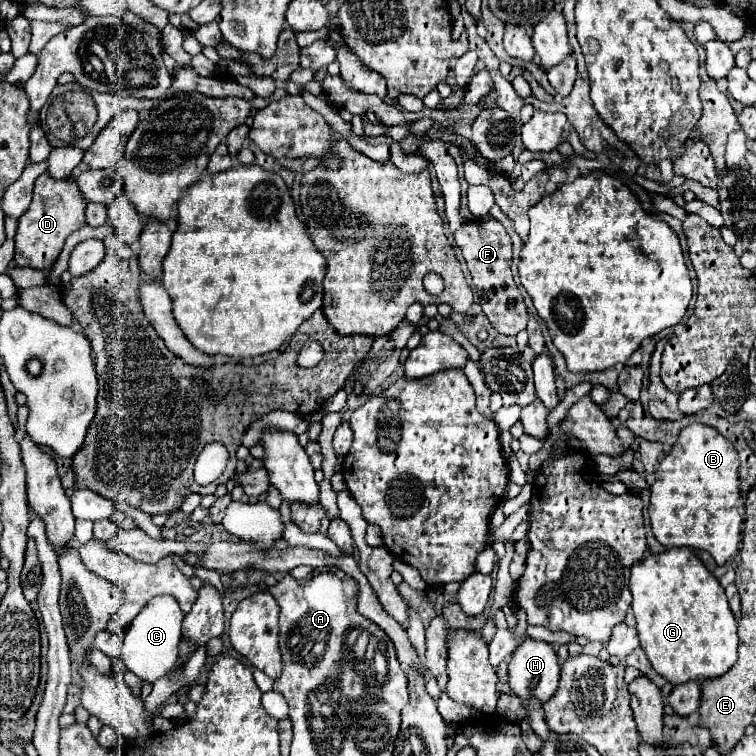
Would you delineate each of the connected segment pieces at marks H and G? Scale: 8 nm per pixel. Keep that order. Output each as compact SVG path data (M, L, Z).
M525 639L509 661L509 685L511 685L511 691L523 701L537 699L545 703L547 699L551 699L551 695L557 691L557 685L559 685L559 663L553 647L545 641Z
M667 549L665 553L649 555L647 559L635 563L631 569L629 589L633 593L633 613L637 623L637 633L641 639L641 649L651 661L653 669L665 677L671 685L681 685L687 681L715 679L727 673L737 661L737 621L727 605L727 597L719 581L707 571L707 567L689 549Z

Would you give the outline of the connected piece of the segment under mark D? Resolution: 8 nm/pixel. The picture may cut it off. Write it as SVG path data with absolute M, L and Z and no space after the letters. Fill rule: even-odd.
M43 173L37 177L33 187L33 201L29 209L19 217L17 235L15 235L15 263L17 267L33 267L41 271L49 271L61 249L65 239L85 227L85 201L79 195L79 189L75 187L73 179L51 179L49 173Z

